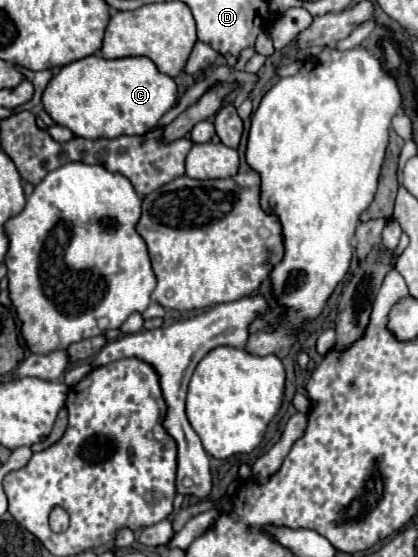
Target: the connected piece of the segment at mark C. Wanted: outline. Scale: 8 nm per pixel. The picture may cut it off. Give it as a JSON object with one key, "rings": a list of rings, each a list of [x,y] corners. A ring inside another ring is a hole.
{"rings":[[[88,55],[84,59],[64,65],[48,83],[42,93],[42,105],[54,123],[68,127],[76,137],[86,139],[114,139],[122,135],[142,135],[156,127],[160,117],[176,103],[176,83],[172,77],[158,71],[148,57],[122,57],[104,59],[102,55]]]}

